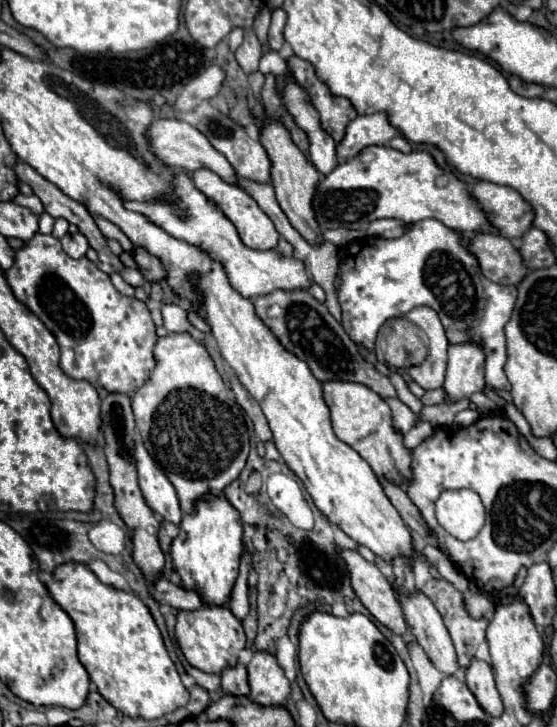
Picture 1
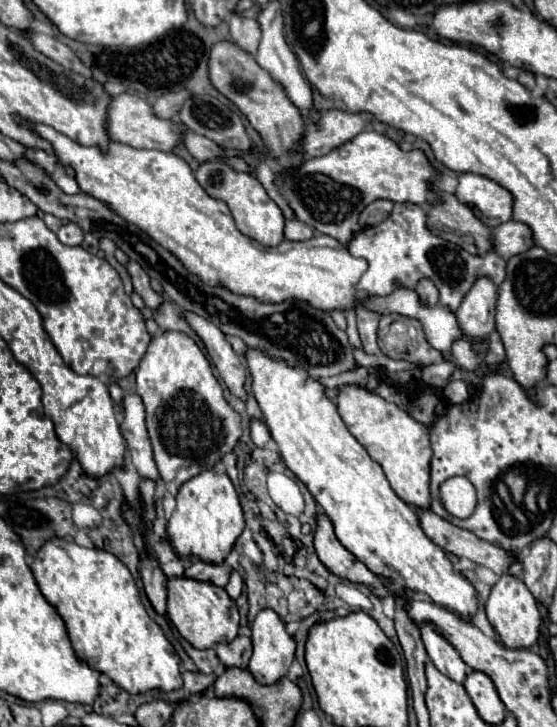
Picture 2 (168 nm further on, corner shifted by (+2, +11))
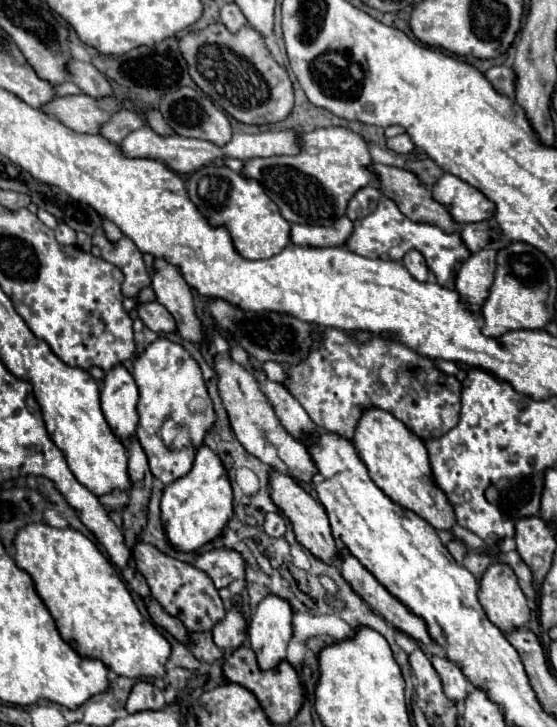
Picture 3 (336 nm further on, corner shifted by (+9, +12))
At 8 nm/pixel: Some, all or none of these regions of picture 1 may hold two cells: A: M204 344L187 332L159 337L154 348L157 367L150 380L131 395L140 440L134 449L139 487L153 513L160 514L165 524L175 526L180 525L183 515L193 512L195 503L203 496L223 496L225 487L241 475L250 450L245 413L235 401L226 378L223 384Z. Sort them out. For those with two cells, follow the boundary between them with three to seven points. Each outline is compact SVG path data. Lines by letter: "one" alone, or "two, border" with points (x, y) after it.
A: two, border (140, 440), (157, 467), (173, 486), (183, 514)

